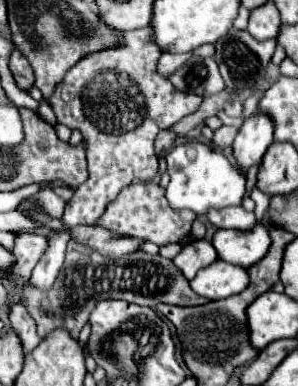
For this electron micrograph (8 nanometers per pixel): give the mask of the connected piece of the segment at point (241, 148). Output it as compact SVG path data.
M256 113L244 119L236 139L234 139L234 157L244 167L250 169L258 165L266 149L274 143L274 121L266 113Z

